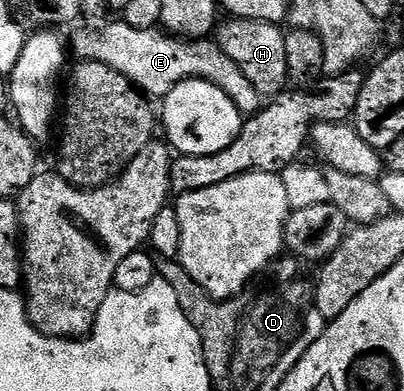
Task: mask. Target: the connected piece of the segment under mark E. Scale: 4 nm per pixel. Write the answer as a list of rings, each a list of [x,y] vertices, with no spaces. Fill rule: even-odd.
[[[112,20],[103,28],[80,28],[72,42],[70,38],[70,50],[77,54],[77,59],[101,62],[114,68],[114,72],[122,72],[122,76],[133,82],[137,90],[156,100],[164,99],[174,87],[186,80],[201,78],[222,88],[222,92],[234,100],[241,115],[251,116],[262,109],[262,95],[258,88],[246,80],[246,72],[226,56],[216,40],[177,38],[160,28],[134,28],[129,22]]]

